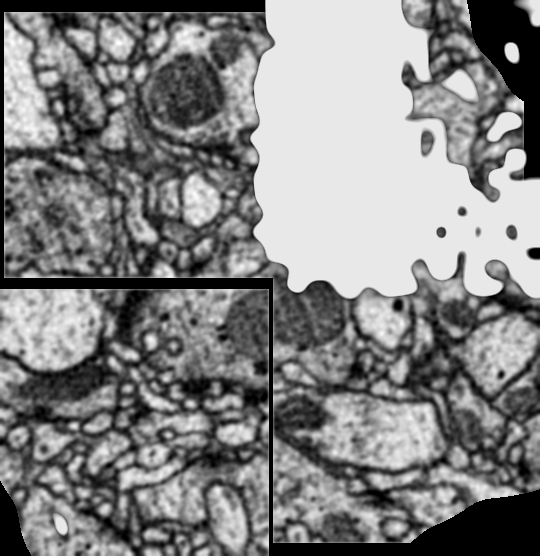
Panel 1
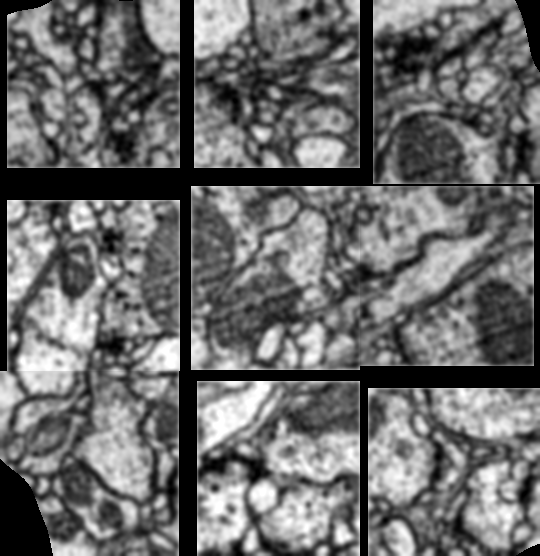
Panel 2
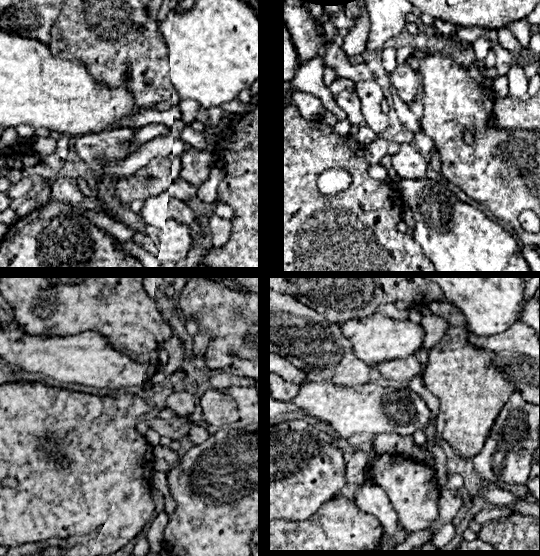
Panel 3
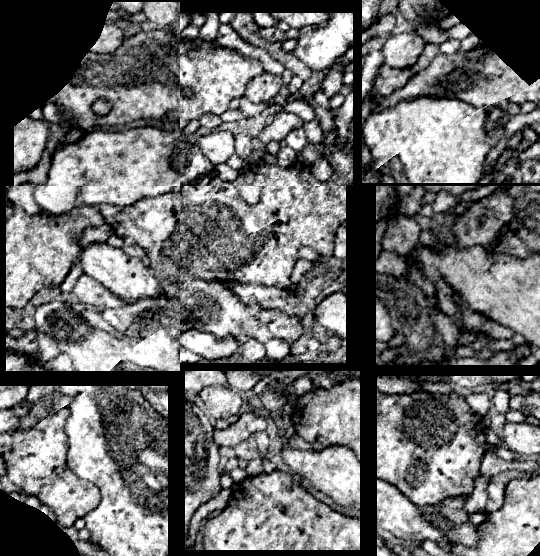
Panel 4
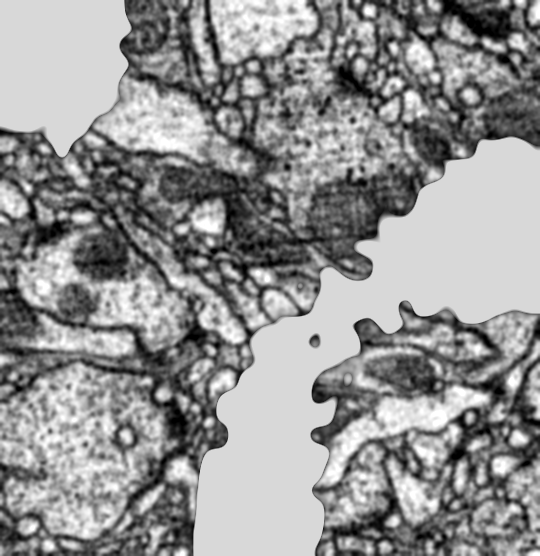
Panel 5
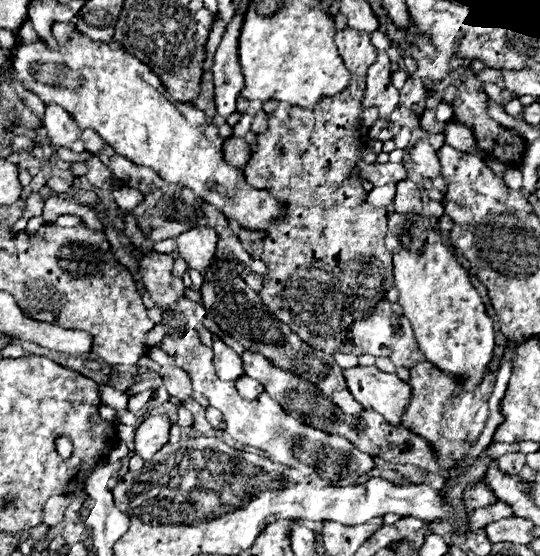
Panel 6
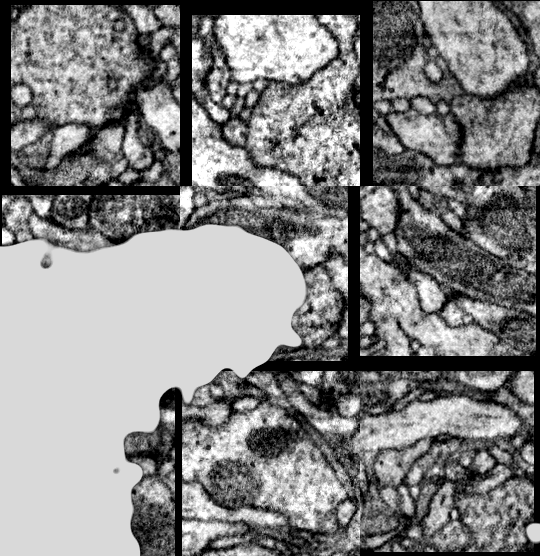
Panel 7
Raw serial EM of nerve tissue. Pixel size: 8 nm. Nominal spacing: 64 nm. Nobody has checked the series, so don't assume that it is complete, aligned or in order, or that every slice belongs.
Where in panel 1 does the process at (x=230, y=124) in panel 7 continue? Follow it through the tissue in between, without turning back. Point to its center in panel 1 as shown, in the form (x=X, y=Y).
(x=169, y=251)

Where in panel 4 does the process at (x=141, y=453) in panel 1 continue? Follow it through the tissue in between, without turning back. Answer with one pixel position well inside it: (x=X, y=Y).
(x=261, y=90)

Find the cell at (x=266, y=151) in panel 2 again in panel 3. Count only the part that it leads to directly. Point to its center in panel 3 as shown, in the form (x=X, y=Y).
(x=220, y=228)

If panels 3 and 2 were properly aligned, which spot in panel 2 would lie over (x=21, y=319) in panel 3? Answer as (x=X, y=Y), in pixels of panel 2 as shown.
(x=478, y=194)

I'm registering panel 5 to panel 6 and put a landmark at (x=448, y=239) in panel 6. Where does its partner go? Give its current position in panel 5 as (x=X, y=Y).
(x=464, y=131)

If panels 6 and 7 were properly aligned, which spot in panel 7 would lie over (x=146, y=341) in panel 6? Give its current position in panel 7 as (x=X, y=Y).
(x=345, y=511)

